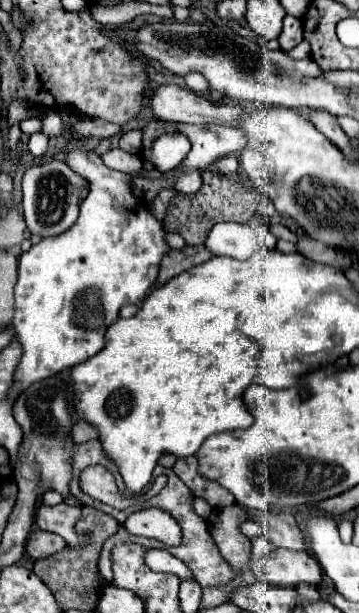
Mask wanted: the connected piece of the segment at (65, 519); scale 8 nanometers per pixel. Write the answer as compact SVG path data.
M60 503L54 507L42 505L38 511L38 517L36 517L36 523L44 531L52 531L52 533L60 535L66 541L66 545L80 547L80 545L88 543L88 535L76 531L76 523L78 523L80 515L82 515L80 507L70 507L66 503Z

